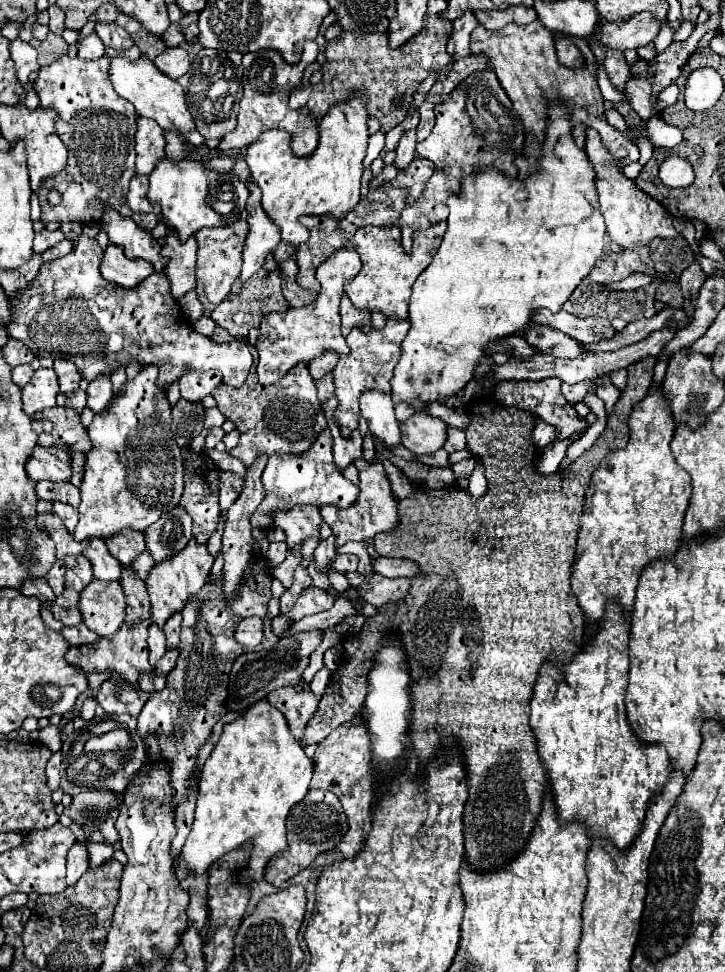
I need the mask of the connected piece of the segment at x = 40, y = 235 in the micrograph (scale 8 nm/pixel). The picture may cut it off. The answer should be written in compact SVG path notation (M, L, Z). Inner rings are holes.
M40 230L40 232L36 232L34 234L34 252L38 252L38 254L42 254L44 250L48 250L48 248L52 248L52 246L56 246L60 240L64 240L64 234L60 232L60 230L56 230L56 232L50 232L50 230Z

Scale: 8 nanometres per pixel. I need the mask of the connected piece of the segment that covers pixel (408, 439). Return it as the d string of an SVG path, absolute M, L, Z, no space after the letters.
M416 412L406 422L400 422L402 446L416 454L430 454L444 446L446 422L428 416L426 412Z

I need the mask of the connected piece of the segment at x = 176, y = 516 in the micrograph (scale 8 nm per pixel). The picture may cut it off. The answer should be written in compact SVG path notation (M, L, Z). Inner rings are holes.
M182 506L172 508L144 532L146 546L154 556L154 562L172 556L192 538L192 518Z

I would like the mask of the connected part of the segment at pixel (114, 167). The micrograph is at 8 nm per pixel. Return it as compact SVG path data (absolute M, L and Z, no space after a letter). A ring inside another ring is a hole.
M60 56L50 66L38 70L38 78L33 87L40 96L40 106L52 106L58 110L60 118L56 124L56 132L70 152L66 168L56 176L46 178L40 186L40 220L44 224L97 223L104 211L103 204L110 206L112 210L118 210L122 216L132 216L132 210L126 204L126 188L130 178L134 176L134 132L138 116L134 106L114 92L108 66L108 56L102 56L100 60L78 60L70 56ZM52 188L62 194L62 202L58 206L50 206L46 200L48 190Z

